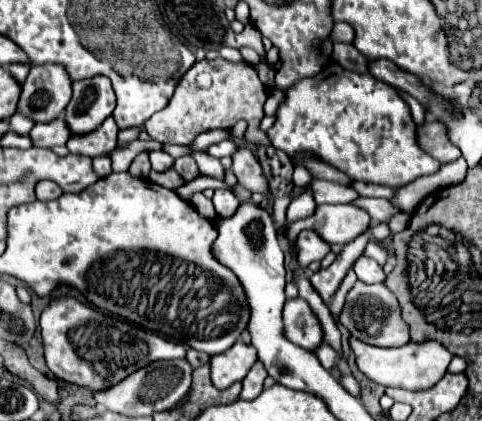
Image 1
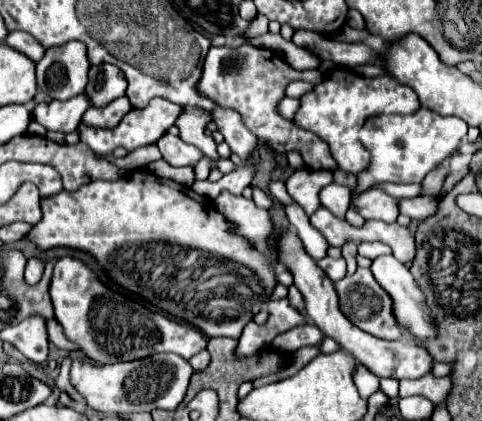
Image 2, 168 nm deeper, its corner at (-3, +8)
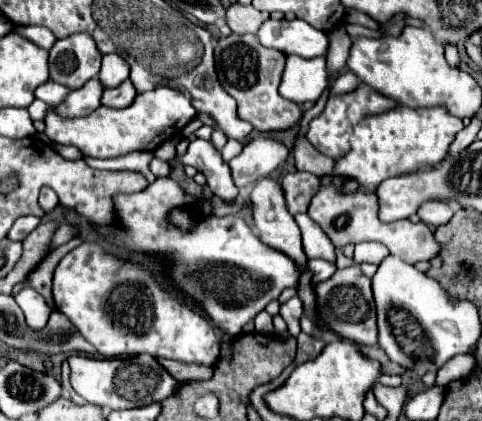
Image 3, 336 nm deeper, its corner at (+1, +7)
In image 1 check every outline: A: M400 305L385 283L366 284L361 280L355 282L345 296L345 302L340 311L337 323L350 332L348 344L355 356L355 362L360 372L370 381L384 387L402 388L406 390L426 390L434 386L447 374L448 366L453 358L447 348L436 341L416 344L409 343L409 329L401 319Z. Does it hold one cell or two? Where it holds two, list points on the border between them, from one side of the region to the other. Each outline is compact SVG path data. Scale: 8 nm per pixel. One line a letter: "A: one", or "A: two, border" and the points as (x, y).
A: two, border (351, 335), (366, 343), (379, 346), (397, 346), (408, 343)

